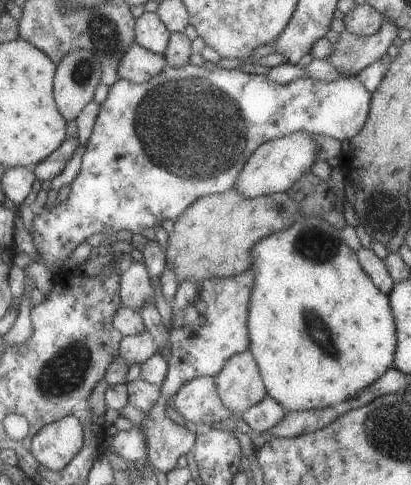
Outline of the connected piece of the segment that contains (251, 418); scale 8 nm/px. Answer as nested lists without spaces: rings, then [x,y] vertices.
[[[266,395],[258,404],[247,408],[236,417],[241,418],[255,433],[264,433],[275,427],[286,412],[271,397]]]

